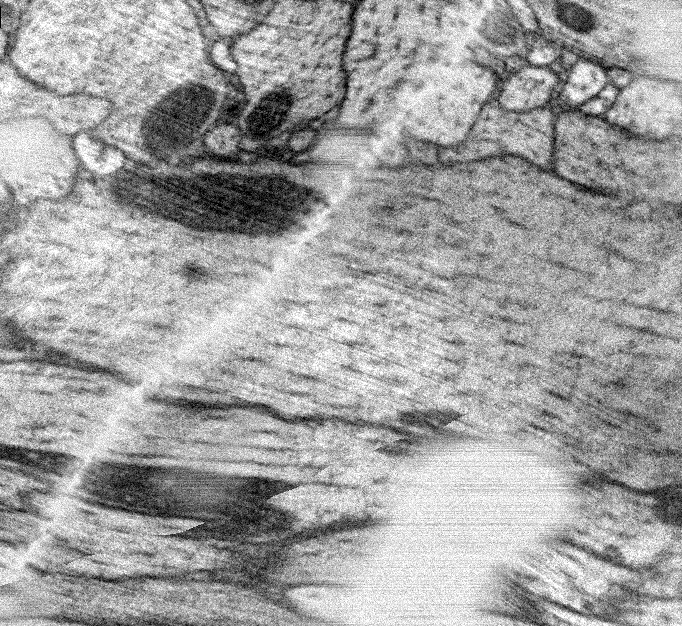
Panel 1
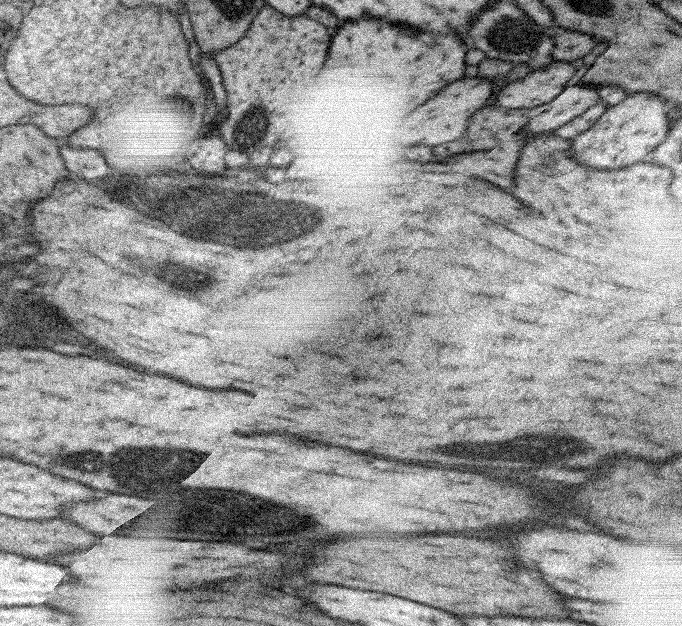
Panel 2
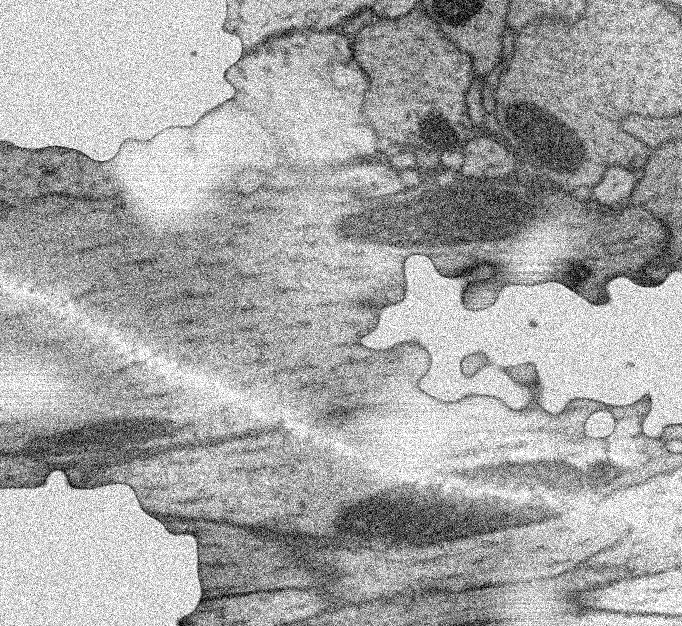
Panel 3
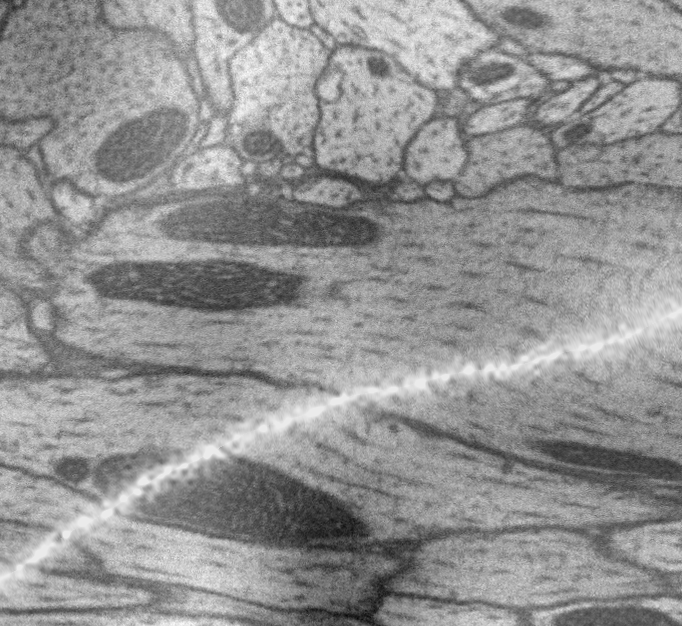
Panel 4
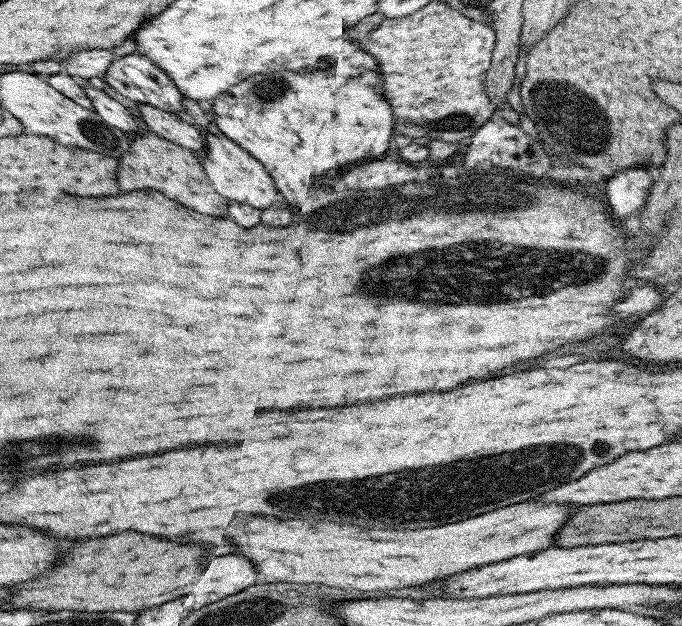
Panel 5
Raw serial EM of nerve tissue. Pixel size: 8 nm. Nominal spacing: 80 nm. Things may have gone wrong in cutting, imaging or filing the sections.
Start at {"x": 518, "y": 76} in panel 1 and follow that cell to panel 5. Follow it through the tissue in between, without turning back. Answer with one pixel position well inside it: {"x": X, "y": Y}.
{"x": 168, "y": 125}

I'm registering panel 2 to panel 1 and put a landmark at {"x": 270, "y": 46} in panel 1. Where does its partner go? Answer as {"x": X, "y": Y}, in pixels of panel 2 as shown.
{"x": 249, "y": 54}

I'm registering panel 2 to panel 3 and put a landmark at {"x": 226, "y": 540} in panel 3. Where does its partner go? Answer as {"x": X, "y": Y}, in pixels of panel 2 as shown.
{"x": 439, "y": 553}

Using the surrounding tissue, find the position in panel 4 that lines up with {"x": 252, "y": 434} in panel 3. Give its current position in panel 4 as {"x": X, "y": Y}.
{"x": 417, "y": 427}

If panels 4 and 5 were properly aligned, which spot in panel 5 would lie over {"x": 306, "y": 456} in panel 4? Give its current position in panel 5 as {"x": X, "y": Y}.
{"x": 376, "y": 455}

